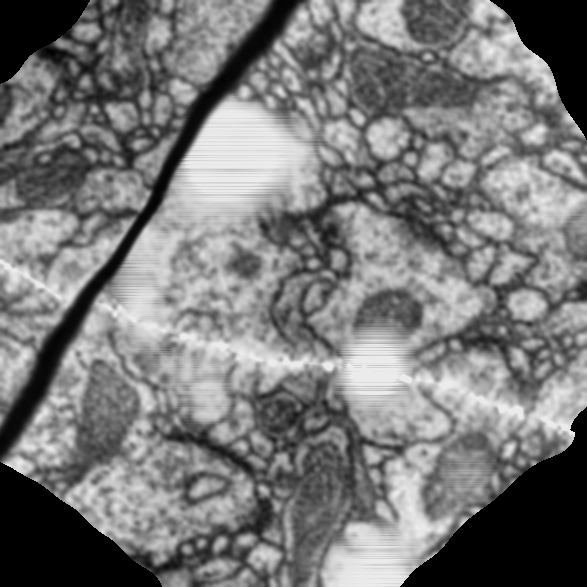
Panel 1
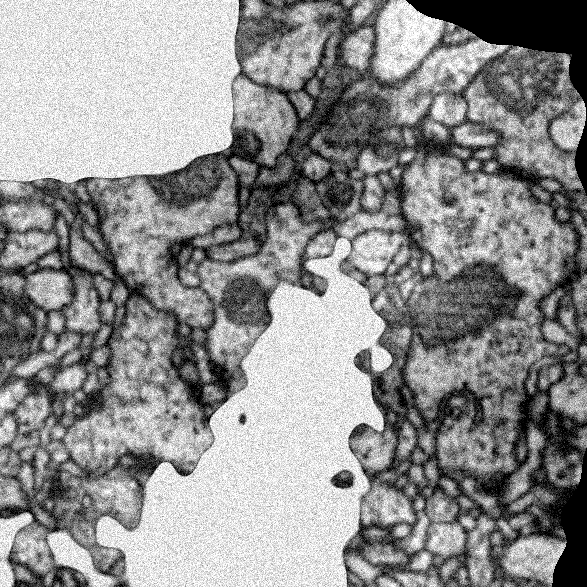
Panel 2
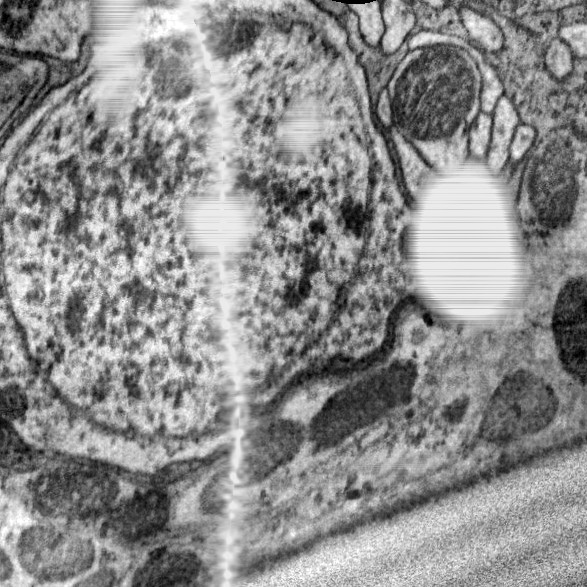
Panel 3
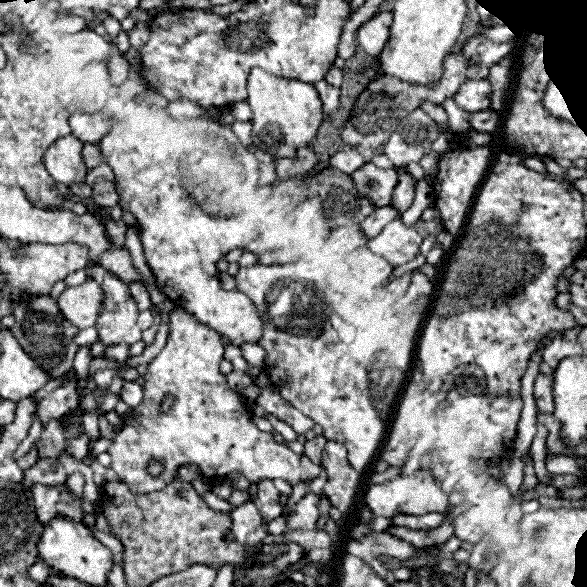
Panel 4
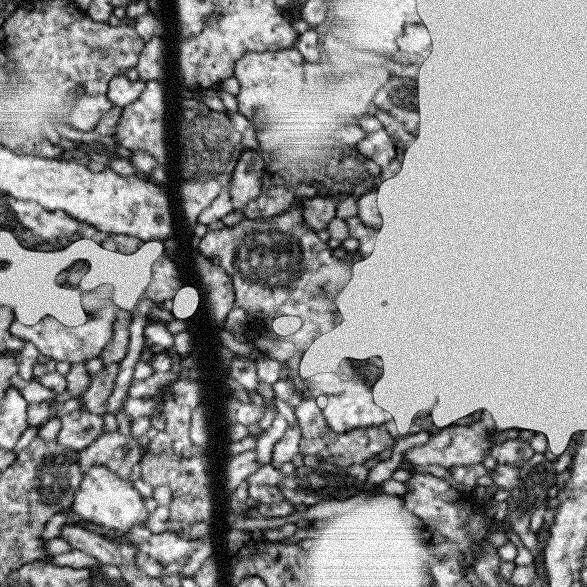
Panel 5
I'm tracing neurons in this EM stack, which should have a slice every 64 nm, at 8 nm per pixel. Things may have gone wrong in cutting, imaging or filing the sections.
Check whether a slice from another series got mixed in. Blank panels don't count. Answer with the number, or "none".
3

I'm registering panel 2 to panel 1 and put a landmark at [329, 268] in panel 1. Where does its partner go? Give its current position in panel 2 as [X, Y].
[189, 246]

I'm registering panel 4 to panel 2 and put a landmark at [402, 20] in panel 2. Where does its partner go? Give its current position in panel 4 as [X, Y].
[424, 6]

